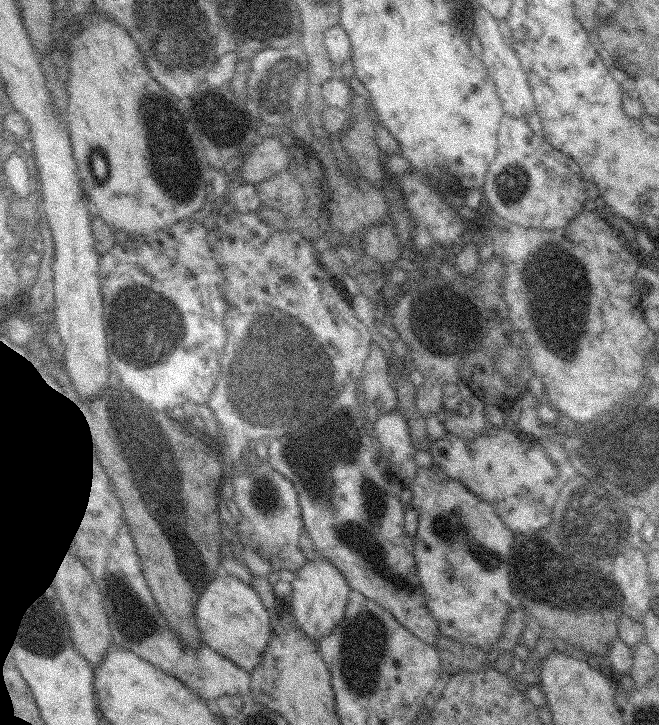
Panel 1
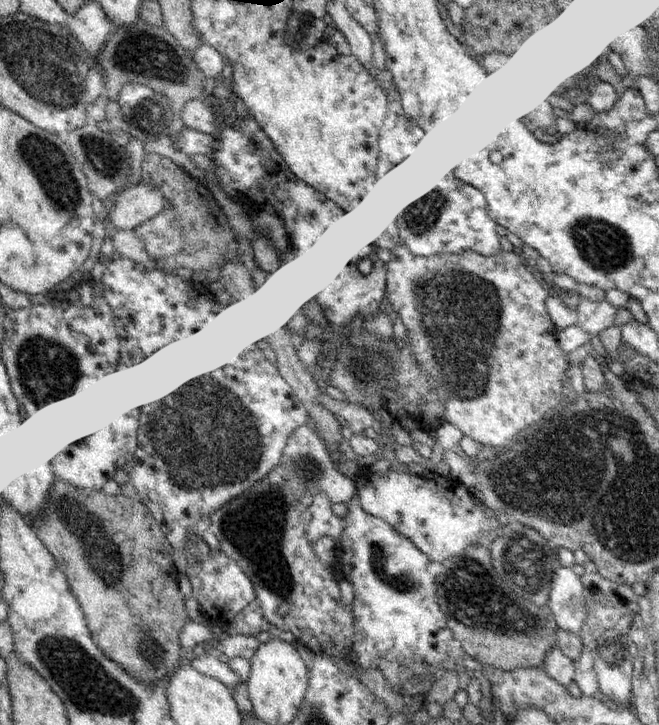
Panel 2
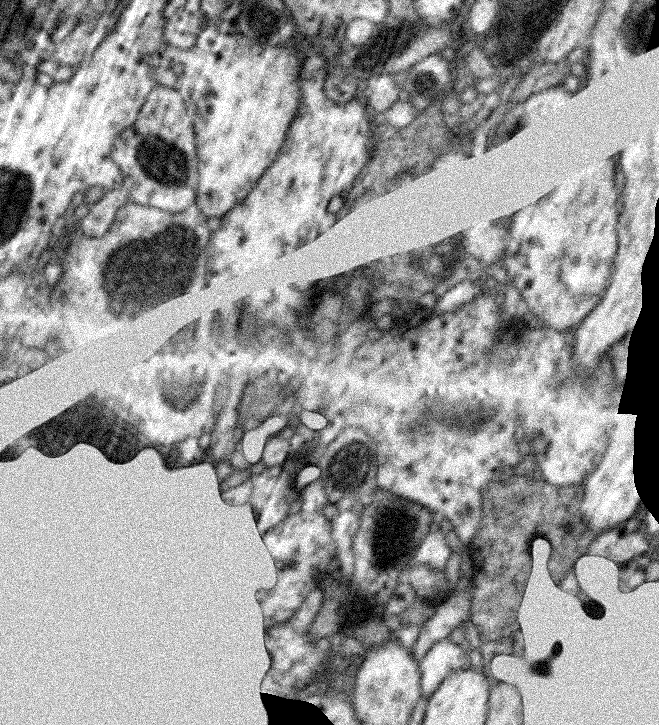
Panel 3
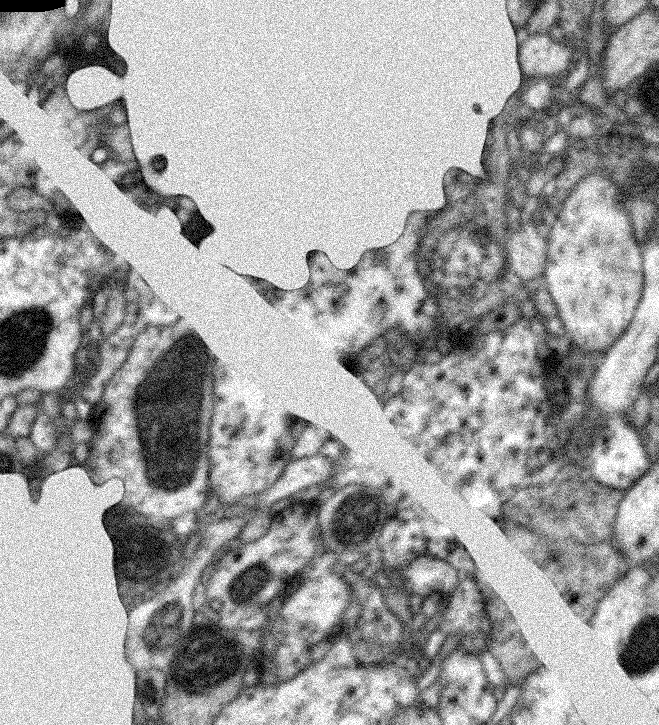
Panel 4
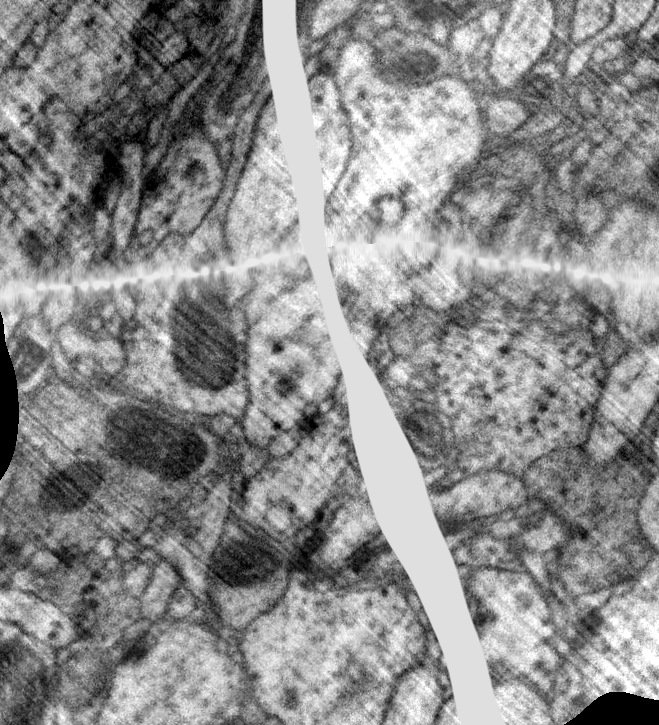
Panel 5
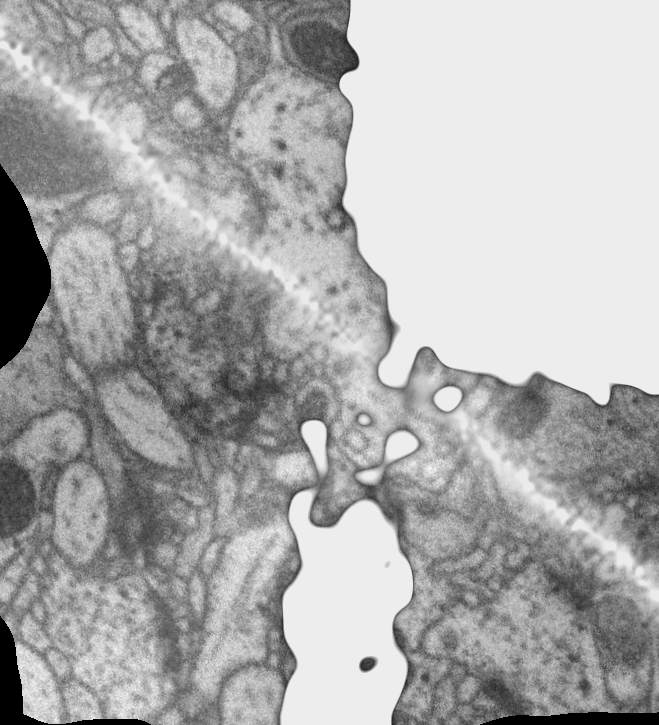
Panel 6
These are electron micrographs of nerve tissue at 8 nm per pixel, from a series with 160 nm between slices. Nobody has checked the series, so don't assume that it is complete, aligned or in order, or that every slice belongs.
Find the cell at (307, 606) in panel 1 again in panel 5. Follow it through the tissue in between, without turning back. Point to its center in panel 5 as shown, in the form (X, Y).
(408, 724)

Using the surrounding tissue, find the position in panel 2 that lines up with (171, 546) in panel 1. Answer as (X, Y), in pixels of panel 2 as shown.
(118, 622)

